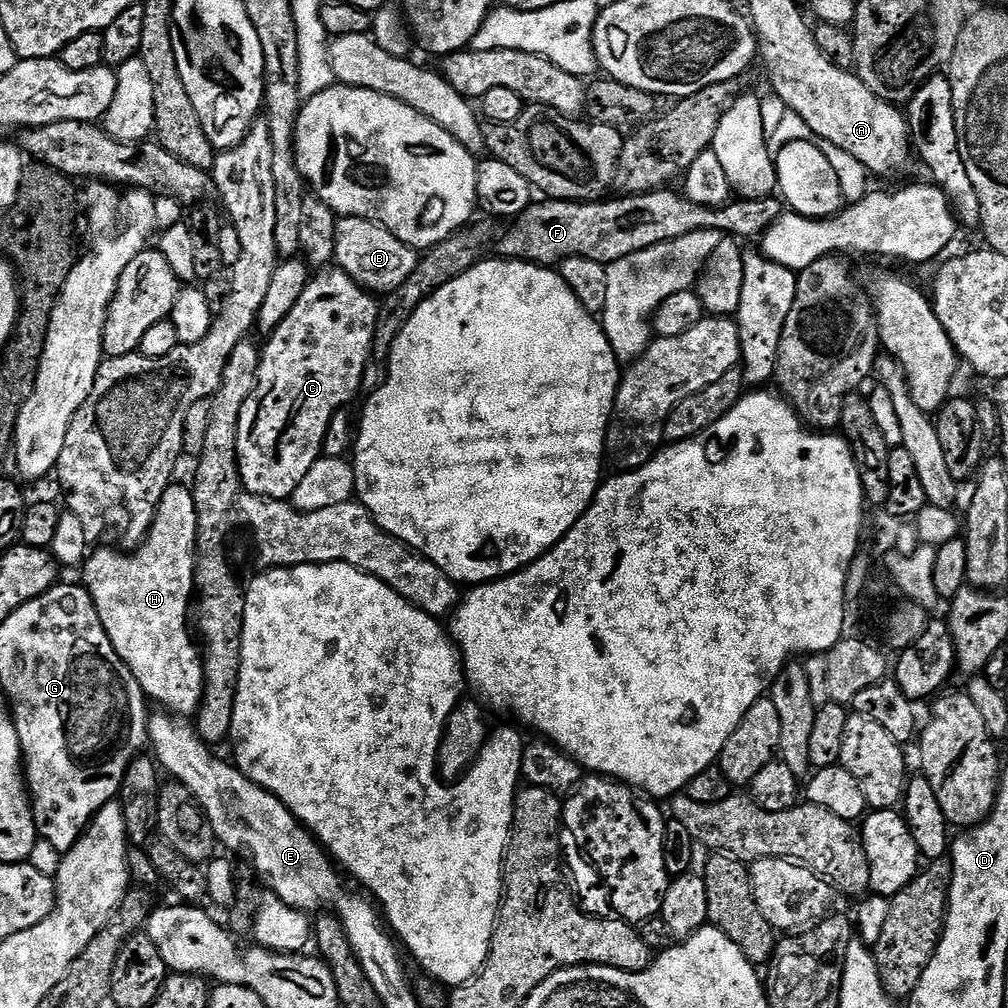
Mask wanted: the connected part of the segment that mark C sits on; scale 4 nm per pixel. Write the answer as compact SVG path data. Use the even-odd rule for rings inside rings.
M332 270L321 271L309 279L306 290L302 290L302 298L294 302L294 310L290 310L290 314L286 314L286 318L282 318L280 325L267 337L268 345L266 343L263 345L258 370L258 386L254 394L250 394L250 398L242 406L242 418L238 424L238 466L240 467L240 483L245 493L267 497L269 500L287 501L294 494L294 490L298 490L298 482L306 478L310 466L314 466L314 462L320 460L324 451L324 439L327 431L330 430L332 419L336 417L337 412L347 409L349 407L347 404L364 388L364 375L372 360L372 343L382 315L382 304L379 304L376 301L379 299L359 284L353 276L348 276L343 270L328 271Z

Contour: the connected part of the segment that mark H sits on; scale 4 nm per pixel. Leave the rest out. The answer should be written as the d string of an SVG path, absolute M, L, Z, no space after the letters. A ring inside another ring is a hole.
M173 482L168 485L168 489L164 491L162 502L156 511L156 517L152 523L152 529L148 532L148 537L145 538L144 543L139 548L128 550L117 550L112 546L100 546L108 548L100 548L91 553L85 559L82 565L84 571L84 580L82 579L83 587L87 588L94 606L98 610L98 618L102 618L102 626L106 630L106 634L110 638L110 642L114 646L114 650L118 654L118 658L122 658L122 662L126 662L126 666L130 666L130 674L134 674L134 678L138 682L138 686L142 686L145 697L153 705L159 706L161 709L167 710L171 715L177 718L192 718L199 712L200 706L204 701L206 695L205 687L205 672L204 662L202 659L201 649L196 648L196 644L192 641L192 636L188 633L188 607L194 604L194 593L197 591L195 584L195 562L196 562L196 536L198 535L198 514L195 512L195 502L192 497L191 487L184 488L179 482Z

